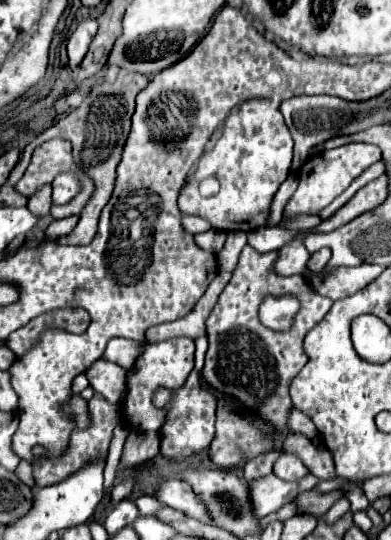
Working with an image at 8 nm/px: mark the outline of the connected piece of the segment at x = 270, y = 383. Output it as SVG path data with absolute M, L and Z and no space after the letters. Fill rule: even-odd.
M246 246L240 254L238 266L232 272L232 280L218 298L218 304L206 320L208 328L208 352L206 364L202 368L202 378L220 394L234 398L240 408L250 416L260 416L268 420L276 430L284 430L288 422L288 412L292 412L290 382L308 362L302 342L304 336L326 316L332 302L316 292L312 292L302 276L278 276L272 266L276 252L258 254L252 246ZM296 292L300 298L300 312L294 326L288 332L274 332L260 324L258 306L268 294Z

